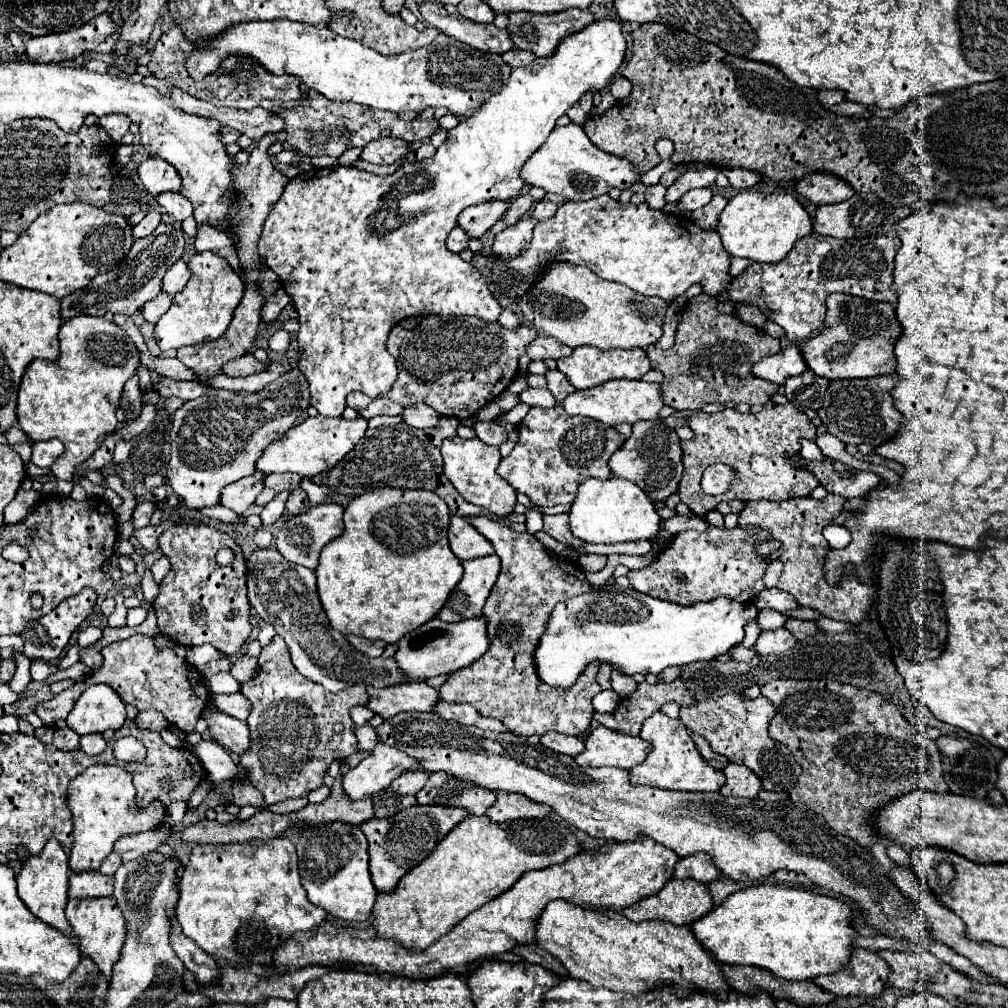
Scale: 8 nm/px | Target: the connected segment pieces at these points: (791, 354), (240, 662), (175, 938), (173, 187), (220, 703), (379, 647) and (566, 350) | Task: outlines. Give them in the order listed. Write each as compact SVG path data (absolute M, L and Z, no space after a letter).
M787 347L787 349L781 349L777 355L771 355L771 357L765 357L761 359L759 363L753 365L753 375L755 377L761 377L769 383L775 383L775 385L783 385L785 379L789 377L795 377L795 375L801 375L807 371L807 365L805 361L801 359L801 351L799 347Z
M239 655L233 659L231 665L231 675L243 685L247 683L253 675L257 673L257 657L249 657L249 655Z
M173 917L173 931L171 931L171 947L173 951L179 955L179 959L185 963L185 967L189 971L193 971L197 975L197 981L207 985L213 981L215 977L215 959L211 955L205 955L205 951L201 951L193 941L189 941L183 933L181 933L181 925L177 923L177 919Z
M151 157L139 165L139 179L153 197L165 191L181 193L181 177L177 175L177 169L157 157Z
M231 693L231 695L215 695L213 703L217 705L217 709L225 715L231 715L235 719L247 721L249 711L251 711L251 703L245 699L245 695L241 693Z
M347 635L347 641L353 643L353 647L367 657L379 657L379 655L383 655L383 651L387 647L387 643L369 641L369 639L363 639L363 637L357 637L357 635Z
M537 337L529 347L527 347L527 355L533 359L533 361L545 361L545 359L561 359L561 357L567 357L571 355L571 347L569 345L563 345L559 343L557 339L553 337Z

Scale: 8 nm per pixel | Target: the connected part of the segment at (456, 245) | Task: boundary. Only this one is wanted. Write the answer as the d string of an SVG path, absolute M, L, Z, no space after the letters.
M455 227L447 237L447 249L453 253L461 253L463 249L467 249L467 245L469 245L469 237L465 235L465 231L461 231L461 227Z

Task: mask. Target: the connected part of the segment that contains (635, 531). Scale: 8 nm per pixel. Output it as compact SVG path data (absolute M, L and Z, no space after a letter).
M587 479L577 489L577 497L569 509L569 529L573 537L585 543L627 543L651 539L659 527L661 519L655 511L655 505L635 483L627 479Z

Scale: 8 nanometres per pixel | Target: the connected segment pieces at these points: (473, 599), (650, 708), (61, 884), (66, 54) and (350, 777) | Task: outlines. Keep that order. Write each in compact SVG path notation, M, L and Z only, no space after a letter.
M497 555L465 561L463 567L465 567L463 579L457 583L455 591L445 601L445 607L441 607L441 611L437 613L437 619L441 621L453 623L481 615L489 591L499 575Z
M677 677L677 679L675 679L675 681L671 681L671 683L659 683L659 685L641 683L641 685L637 687L637 691L635 691L631 697L621 699L621 703L617 705L617 709L615 709L613 713L597 713L597 711L593 711L593 723L591 723L591 725L589 725L589 729L587 729L585 733L581 733L579 737L583 739L583 735L589 735L597 725L609 727L609 729L619 731L619 733L625 733L625 735L639 735L643 721L645 721L647 717L651 717L655 711L659 711L659 709L661 709L665 703L669 703L669 701L677 703L679 707L689 707L689 705L697 703L697 701L693 699L693 695L689 695L689 693L687 693L687 689L685 689L685 685L683 685L681 677Z
M49 839L47 845L39 855L31 855L23 869L21 875L17 877L17 893L21 901L31 909L31 913L41 919L43 923L59 929L61 933L71 933L73 927L69 927L69 921L65 917L65 905L67 905L67 881L69 881L69 861L65 851L55 839Z
M97 15L87 25L79 29L71 29L67 33L53 33L43 37L31 37L25 47L27 55L39 63L53 63L61 59L73 59L85 51L97 49L109 35L113 35L119 27L113 23L111 15Z
M375 745L371 755L367 755L355 769L347 771L343 777L343 791L349 799L363 799L365 795L379 793L391 785L403 771L417 765L415 759L397 751L389 745Z

